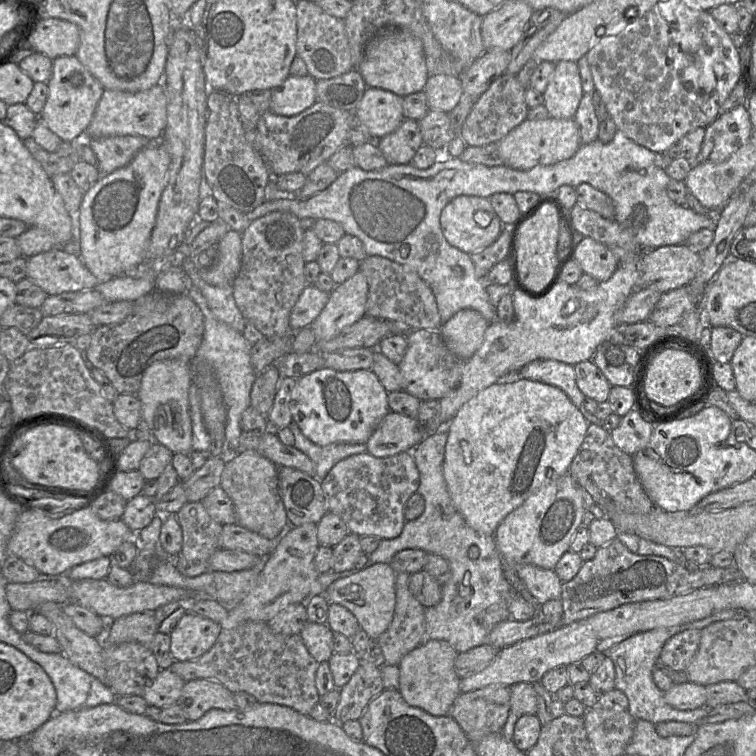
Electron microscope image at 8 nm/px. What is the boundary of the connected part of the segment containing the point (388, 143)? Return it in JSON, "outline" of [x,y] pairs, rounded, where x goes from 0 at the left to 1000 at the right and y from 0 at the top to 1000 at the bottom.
{"outline":[[[536,157],[519,176],[495,185],[513,218],[544,217],[552,198],[560,192],[553,160]]]}

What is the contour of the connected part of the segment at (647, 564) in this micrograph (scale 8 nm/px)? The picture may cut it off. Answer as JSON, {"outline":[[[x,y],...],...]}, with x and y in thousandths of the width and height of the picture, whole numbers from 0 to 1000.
{"outline":[[[813,712],[792,724],[786,738],[774,742],[758,766],[743,770],[745,816],[741,829],[824,799],[886,792],[926,778],[946,776],[979,767],[979,757],[974,750],[930,749],[925,755],[914,757],[902,745],[880,737],[837,731]]]}

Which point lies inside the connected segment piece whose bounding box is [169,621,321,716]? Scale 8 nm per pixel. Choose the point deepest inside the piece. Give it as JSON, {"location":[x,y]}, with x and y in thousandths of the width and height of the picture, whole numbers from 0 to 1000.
{"location":[364,884]}

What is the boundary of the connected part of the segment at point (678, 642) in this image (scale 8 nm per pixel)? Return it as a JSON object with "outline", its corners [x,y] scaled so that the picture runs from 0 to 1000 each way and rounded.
{"outline":[[[905,832],[880,849],[870,873],[889,886],[906,888],[923,860],[926,845],[926,832]]]}

